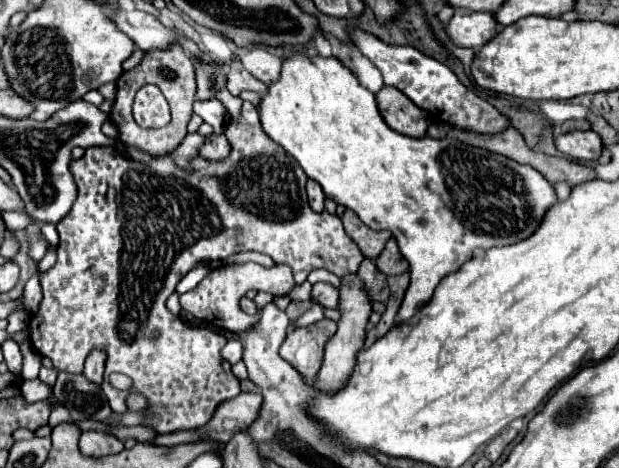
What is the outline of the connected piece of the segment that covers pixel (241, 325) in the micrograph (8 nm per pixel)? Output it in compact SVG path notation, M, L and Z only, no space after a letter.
M240 263L240 265L226 265L220 269L210 271L192 291L180 295L182 309L190 311L198 319L206 319L214 323L220 329L228 329L234 333L246 331L252 323L256 323L256 317L246 315L240 309L240 299L250 291L268 291L272 295L286 295L294 287L292 271L286 265L274 265L270 269L258 265L258 263Z

